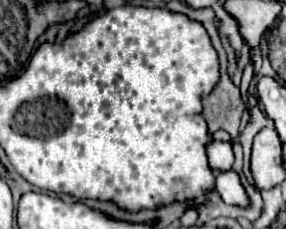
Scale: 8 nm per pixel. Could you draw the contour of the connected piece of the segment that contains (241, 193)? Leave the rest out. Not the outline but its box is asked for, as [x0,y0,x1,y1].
[215,169,251,209]

